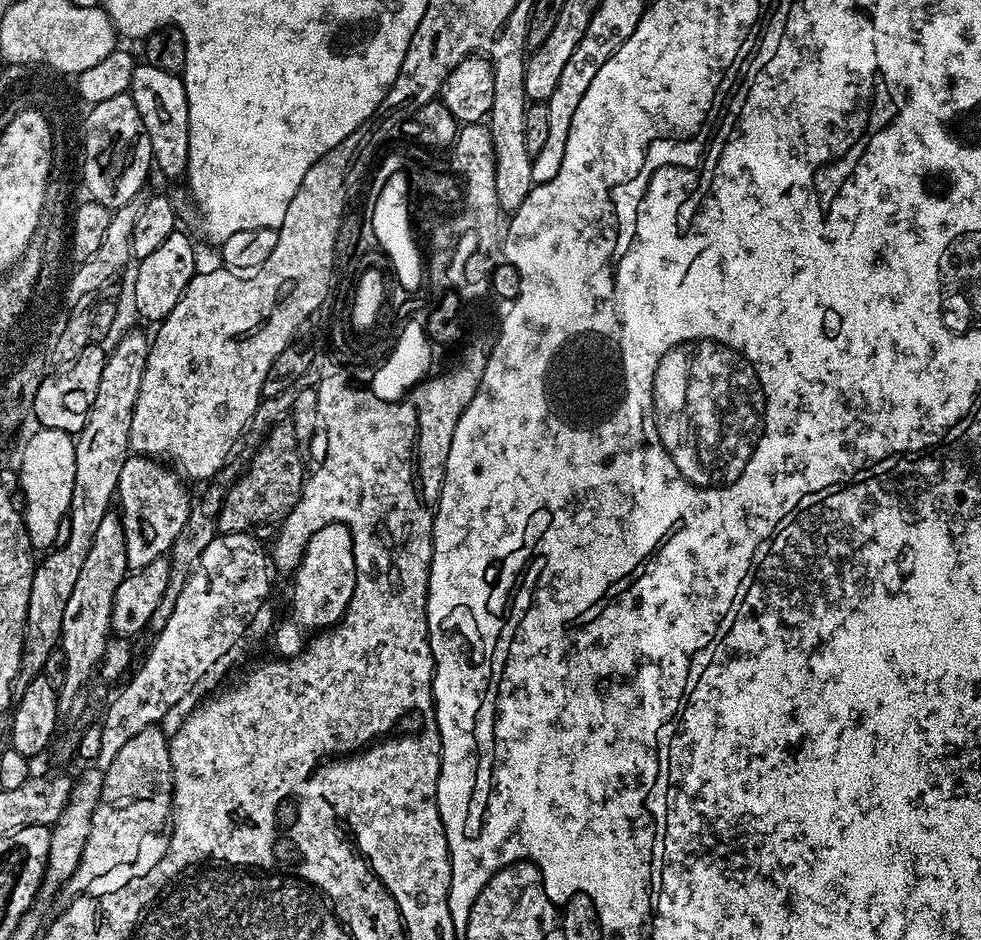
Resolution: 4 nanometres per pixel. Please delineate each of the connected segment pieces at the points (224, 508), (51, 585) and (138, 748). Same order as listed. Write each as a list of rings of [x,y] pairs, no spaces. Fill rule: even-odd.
[[[288,418],[271,426],[268,435],[252,456],[247,468],[237,477],[233,484],[226,488],[220,500],[220,511],[215,515],[217,533],[247,532],[251,533],[259,524],[279,521],[298,502],[300,491],[304,488],[306,468],[298,438],[294,434],[294,426]]]
[[[128,332],[107,353],[102,366],[102,382],[98,382],[98,394],[94,394],[94,406],[90,406],[86,426],[75,437],[76,461],[74,462],[74,494],[70,498],[67,516],[70,518],[70,542],[49,551],[48,556],[36,565],[32,576],[28,627],[24,629],[24,653],[20,659],[21,685],[29,684],[41,675],[44,663],[51,652],[57,651],[62,630],[62,614],[66,601],[78,582],[78,573],[86,562],[90,542],[102,523],[102,518],[113,507],[118,474],[122,474],[122,462],[130,455],[130,418],[138,402],[138,390],[142,386],[142,374],[146,370],[146,358],[150,347],[149,337],[140,332]]]
[[[153,726],[139,731],[125,744],[104,773],[102,794],[94,810],[90,834],[82,850],[82,858],[72,877],[66,882],[67,891],[80,894],[107,872],[128,864],[140,852],[144,839],[151,832],[165,827],[172,811],[172,763],[168,749],[169,737],[163,727]]]

